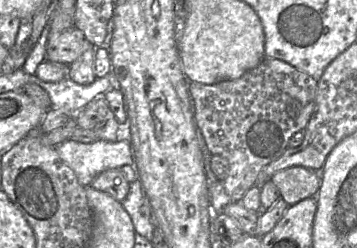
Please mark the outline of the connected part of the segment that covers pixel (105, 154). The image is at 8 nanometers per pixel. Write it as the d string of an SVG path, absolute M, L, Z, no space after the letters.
M125 134L113 142L98 140L81 143L68 139L55 146L55 150L84 187L91 186L94 178L101 172L120 169L131 165L134 160L130 141Z

